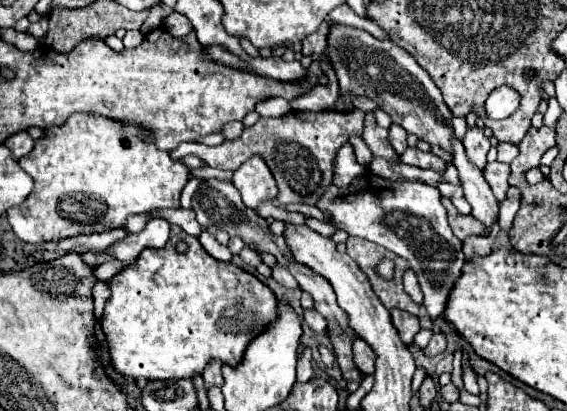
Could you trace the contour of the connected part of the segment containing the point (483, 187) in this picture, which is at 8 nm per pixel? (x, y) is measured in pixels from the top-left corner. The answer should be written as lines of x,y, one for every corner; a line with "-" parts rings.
454,139
452,145
454,145
452,163
458,169
458,175
460,175
460,181
462,181
462,189
464,189
464,197
472,205
472,215
490,231
492,225
498,223
500,203
492,195
492,189
486,183
482,171
468,161
462,141

